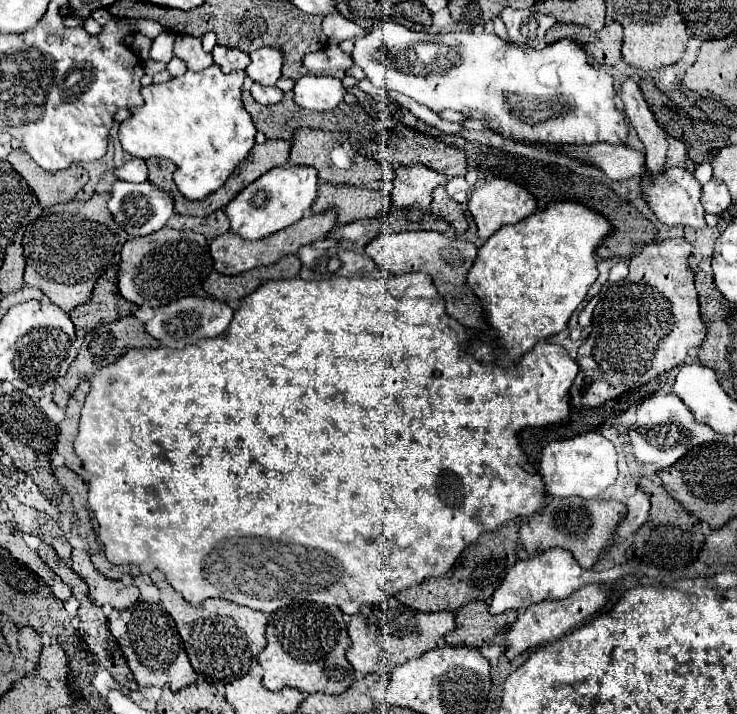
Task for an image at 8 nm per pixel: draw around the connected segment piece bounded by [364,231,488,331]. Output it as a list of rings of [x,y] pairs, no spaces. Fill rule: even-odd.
[[[404,231],[404,233],[390,233],[390,235],[382,233],[374,237],[364,249],[364,253],[370,255],[376,261],[376,265],[380,265],[384,271],[390,271],[394,275],[410,273],[410,271],[428,273],[434,279],[434,287],[444,297],[446,313],[468,329],[486,331],[488,325],[484,321],[480,301],[466,285],[466,273],[472,261],[476,259],[476,251],[478,249],[474,247],[474,243],[456,237],[446,237],[434,231]]]

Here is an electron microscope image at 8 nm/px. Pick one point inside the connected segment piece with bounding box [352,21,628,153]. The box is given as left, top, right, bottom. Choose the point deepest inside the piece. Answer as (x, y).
(552, 97)

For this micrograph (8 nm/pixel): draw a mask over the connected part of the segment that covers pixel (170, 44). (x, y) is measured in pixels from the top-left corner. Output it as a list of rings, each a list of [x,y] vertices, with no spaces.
[[[162,31],[162,33],[152,41],[150,59],[168,63],[172,57],[174,57],[174,35],[170,35],[170,31]]]

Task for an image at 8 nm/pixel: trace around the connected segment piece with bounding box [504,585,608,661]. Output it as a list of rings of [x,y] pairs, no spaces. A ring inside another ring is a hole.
[[[586,585],[580,591],[576,591],[574,595],[560,599],[560,601],[548,601],[548,603],[536,603],[534,607],[526,609],[524,613],[518,615],[518,619],[514,621],[514,625],[510,627],[510,631],[504,637],[504,657],[508,661],[516,659],[520,653],[528,651],[530,647],[538,647],[542,643],[560,639],[562,635],[566,635],[570,629],[574,629],[578,623],[582,623],[588,615],[596,613],[608,599],[608,589],[602,589],[600,585]]]

